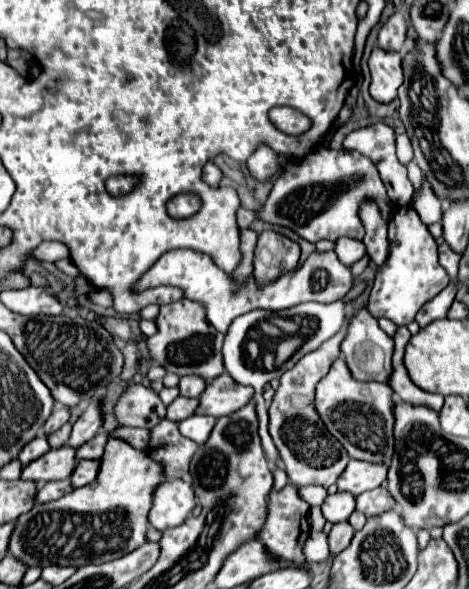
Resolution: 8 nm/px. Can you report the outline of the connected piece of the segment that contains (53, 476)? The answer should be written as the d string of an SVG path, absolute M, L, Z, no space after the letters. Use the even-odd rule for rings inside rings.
M69 446L51 448L39 460L33 460L25 468L21 468L21 480L31 480L37 484L51 482L51 480L65 480L71 476L75 464L77 460L73 448Z

